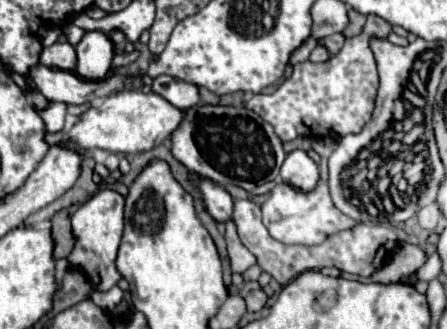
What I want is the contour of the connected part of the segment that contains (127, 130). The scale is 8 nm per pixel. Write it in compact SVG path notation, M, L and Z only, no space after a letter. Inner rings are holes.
M122 90L104 98L100 104L92 106L78 122L68 130L68 138L82 150L102 148L116 154L138 154L154 150L156 146L170 140L172 132L184 118L184 110L172 106L166 98L156 92L142 90Z

